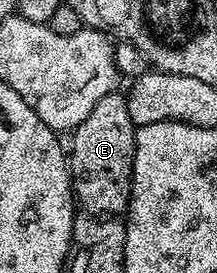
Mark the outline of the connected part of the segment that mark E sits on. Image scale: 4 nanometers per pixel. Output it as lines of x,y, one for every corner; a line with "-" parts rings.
116,90
105,94
89,118
74,128
74,151
69,157
71,190
91,214
123,214
131,201
131,175
135,157
135,124
130,120
127,97

